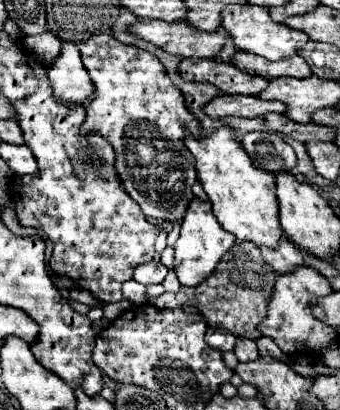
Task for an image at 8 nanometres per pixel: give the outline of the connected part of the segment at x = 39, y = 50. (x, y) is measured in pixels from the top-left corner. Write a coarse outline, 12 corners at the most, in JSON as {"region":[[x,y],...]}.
{"region":[[49,30],[28,36],[26,48],[46,67],[58,56],[62,41]]}

